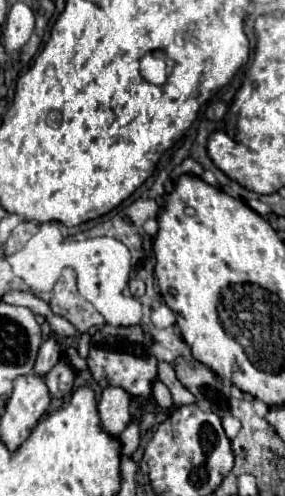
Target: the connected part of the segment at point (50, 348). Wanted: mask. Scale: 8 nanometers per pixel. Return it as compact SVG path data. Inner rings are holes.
M47 338L39 350L39 356L35 362L35 374L39 374L43 378L55 366L55 362L59 362L59 358L61 358L59 344L53 338Z

